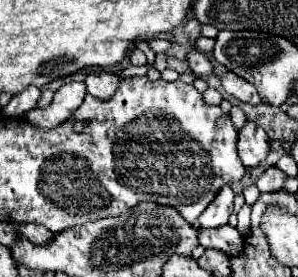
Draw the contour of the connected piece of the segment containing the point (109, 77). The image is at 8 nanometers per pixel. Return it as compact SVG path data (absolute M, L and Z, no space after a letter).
M102 72L102 74L90 74L84 84L88 88L88 94L96 96L98 100L110 100L108 96L112 96L118 88L118 84L122 82L122 78L114 72Z

